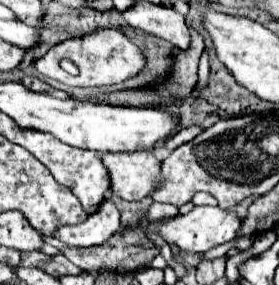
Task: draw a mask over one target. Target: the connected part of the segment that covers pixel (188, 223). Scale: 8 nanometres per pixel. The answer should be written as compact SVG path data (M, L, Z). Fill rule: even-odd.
M198 206L192 212L188 212L186 216L174 216L174 218L168 218L168 220L152 224L152 226L158 228L158 232L164 240L174 242L180 250L202 254L214 246L220 246L224 242L234 240L238 236L238 230L242 228L242 218L238 218L234 212L222 210L218 206L214 206L214 208L212 206Z

